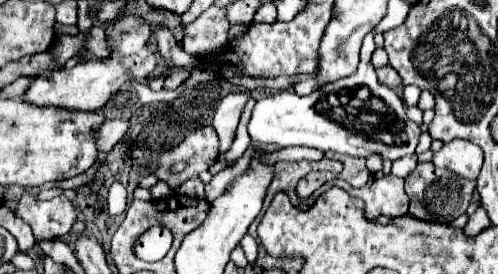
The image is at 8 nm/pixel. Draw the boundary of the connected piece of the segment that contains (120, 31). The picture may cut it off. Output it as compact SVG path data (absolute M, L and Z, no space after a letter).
M121 16L105 28L107 44L113 48L109 58L79 60L73 68L59 68L39 76L27 90L25 100L37 106L61 106L71 110L101 110L131 80L145 80L157 66L155 48L151 44L151 26L135 16Z

